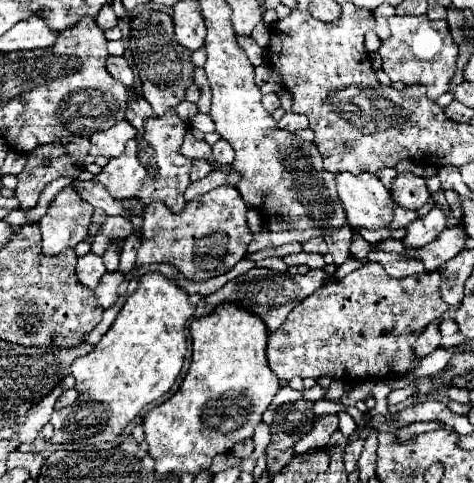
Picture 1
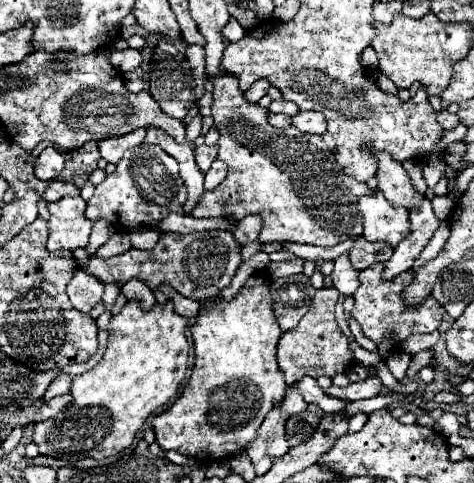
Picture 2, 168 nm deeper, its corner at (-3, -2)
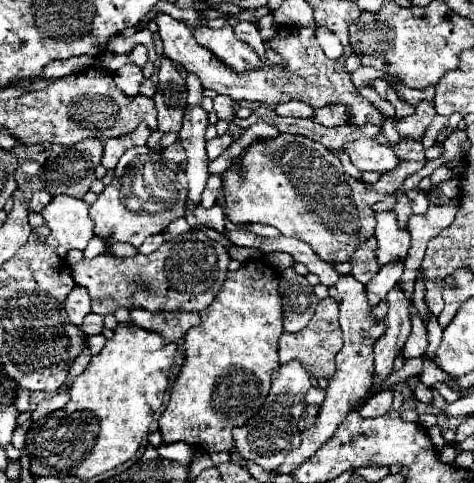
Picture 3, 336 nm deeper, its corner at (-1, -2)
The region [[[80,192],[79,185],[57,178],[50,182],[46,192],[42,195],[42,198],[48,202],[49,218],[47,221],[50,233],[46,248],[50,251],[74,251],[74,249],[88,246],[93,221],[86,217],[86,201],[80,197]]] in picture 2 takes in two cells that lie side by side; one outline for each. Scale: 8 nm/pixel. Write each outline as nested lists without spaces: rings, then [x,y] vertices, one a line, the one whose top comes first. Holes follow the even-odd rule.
[[[57,178],[50,182],[42,198],[46,202],[55,202],[67,196],[80,196],[80,192],[81,189],[79,185]]]
[[[67,196],[48,202],[50,233],[46,248],[50,251],[88,246],[93,221],[86,217],[86,201],[80,196]]]

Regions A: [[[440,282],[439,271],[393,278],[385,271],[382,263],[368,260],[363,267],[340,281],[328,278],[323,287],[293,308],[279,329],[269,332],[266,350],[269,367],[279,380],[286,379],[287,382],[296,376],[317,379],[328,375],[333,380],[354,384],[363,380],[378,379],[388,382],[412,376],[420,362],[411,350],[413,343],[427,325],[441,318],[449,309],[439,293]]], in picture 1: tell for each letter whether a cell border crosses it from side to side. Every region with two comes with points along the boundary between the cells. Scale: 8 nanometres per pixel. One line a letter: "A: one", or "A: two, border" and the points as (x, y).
A: one

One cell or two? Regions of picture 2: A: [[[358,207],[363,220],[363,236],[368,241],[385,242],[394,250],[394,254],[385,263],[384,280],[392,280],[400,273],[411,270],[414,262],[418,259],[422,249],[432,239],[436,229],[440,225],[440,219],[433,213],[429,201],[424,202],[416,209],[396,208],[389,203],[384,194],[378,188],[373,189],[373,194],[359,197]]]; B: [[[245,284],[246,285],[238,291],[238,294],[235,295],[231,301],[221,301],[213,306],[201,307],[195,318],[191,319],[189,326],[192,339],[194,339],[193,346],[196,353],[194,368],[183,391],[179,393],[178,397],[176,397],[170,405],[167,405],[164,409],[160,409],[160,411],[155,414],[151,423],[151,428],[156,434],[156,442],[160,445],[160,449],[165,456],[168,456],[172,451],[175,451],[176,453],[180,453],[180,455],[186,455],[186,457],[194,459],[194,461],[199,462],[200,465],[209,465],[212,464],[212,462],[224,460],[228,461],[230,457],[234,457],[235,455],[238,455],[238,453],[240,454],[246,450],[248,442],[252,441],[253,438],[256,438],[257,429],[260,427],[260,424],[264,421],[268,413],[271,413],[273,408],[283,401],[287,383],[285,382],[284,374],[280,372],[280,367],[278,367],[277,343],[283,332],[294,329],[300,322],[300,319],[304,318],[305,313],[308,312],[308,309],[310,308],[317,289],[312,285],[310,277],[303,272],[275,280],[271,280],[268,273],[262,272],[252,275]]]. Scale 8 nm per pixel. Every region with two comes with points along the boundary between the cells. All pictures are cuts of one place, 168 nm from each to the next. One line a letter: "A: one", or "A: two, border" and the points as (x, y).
A: two, border (409, 210), (409, 232), (394, 248)
B: two, border (271, 280), (268, 285), (272, 297), (271, 309), (279, 328), (283, 331)

